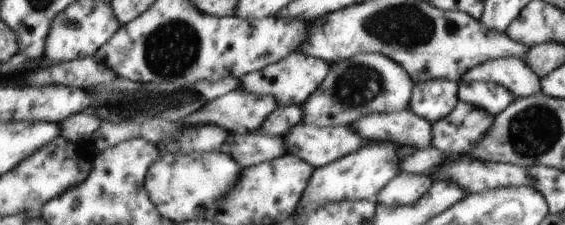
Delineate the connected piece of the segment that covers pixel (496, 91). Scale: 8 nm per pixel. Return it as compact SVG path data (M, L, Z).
M460 80L457 83L457 101L489 113L492 117L505 111L513 100L508 90L492 82Z

